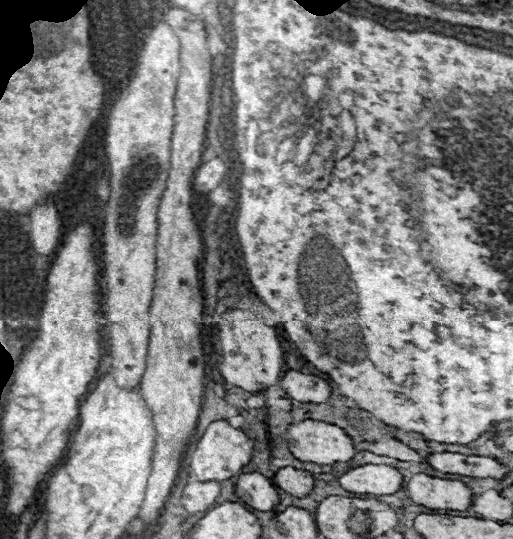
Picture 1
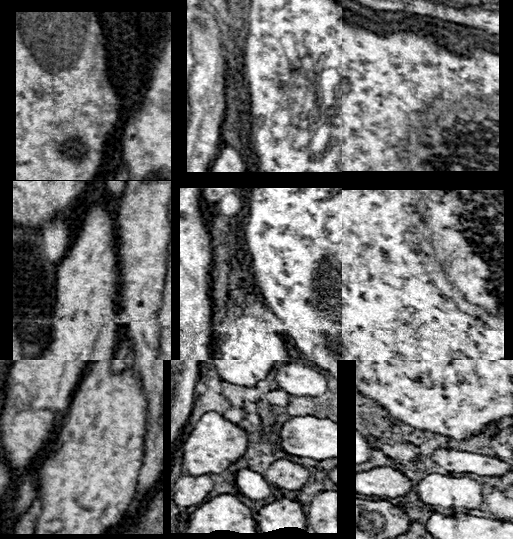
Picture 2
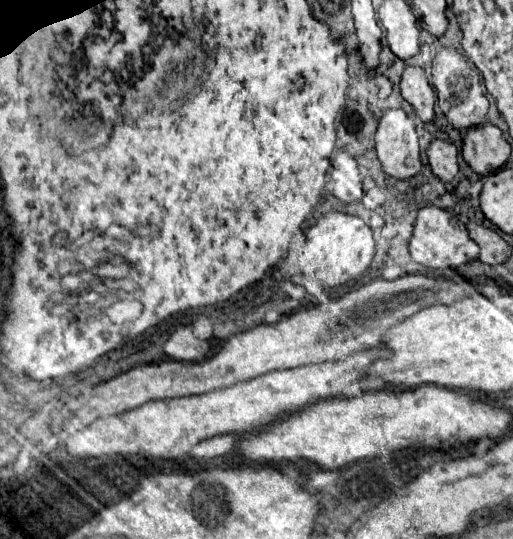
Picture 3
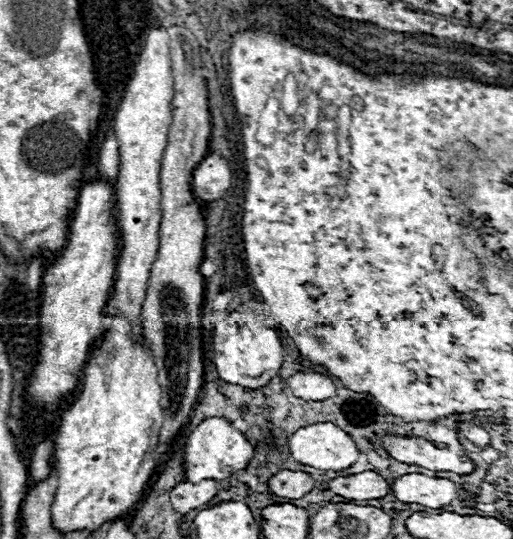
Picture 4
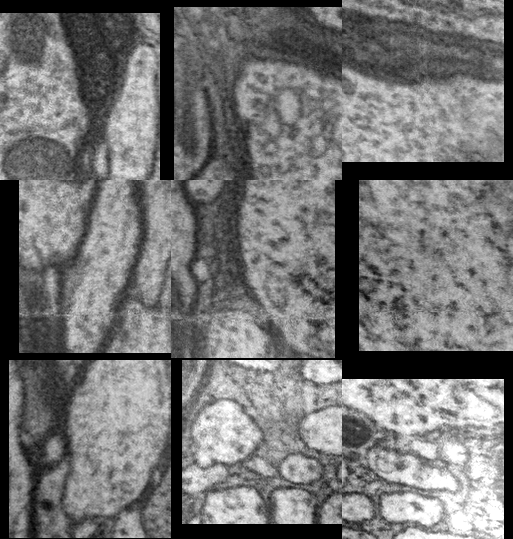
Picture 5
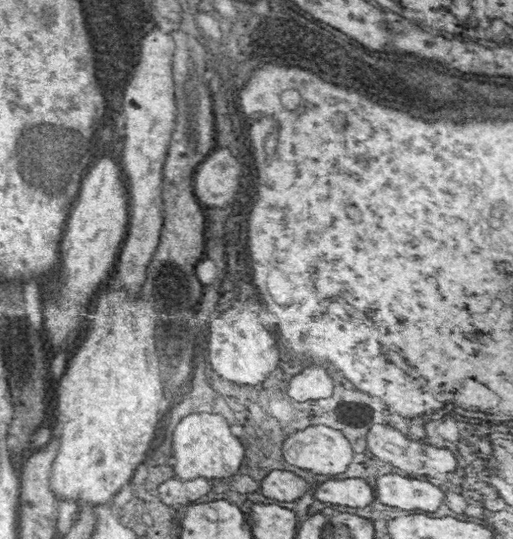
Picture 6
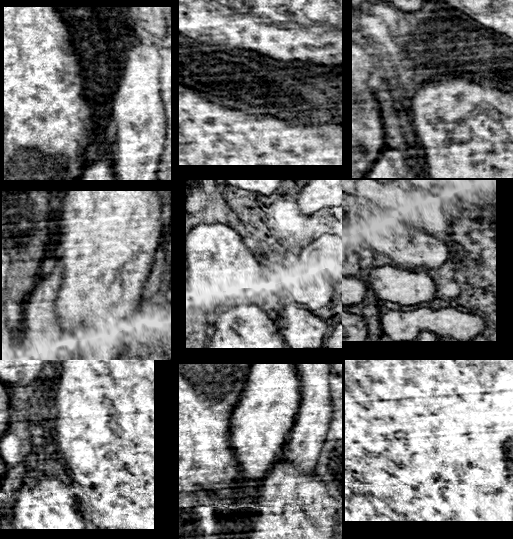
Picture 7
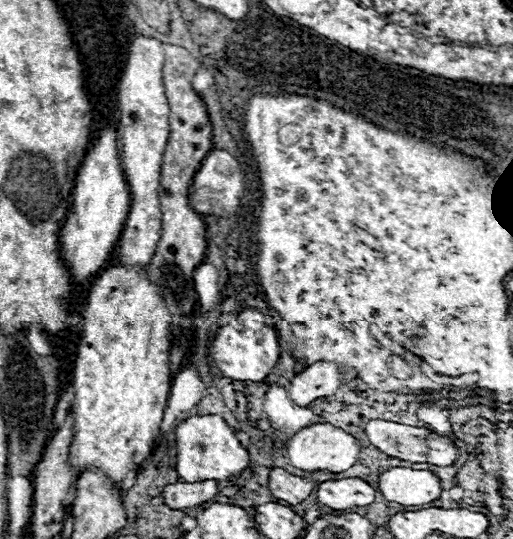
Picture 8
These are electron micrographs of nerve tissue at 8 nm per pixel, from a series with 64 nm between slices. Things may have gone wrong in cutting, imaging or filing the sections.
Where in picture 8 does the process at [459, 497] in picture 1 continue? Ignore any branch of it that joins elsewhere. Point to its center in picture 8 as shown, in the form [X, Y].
[402, 486]

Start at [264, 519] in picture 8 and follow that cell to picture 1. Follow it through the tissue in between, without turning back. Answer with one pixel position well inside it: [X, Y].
[294, 530]

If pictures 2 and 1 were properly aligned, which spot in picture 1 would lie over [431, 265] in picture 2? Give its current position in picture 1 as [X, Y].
[440, 255]

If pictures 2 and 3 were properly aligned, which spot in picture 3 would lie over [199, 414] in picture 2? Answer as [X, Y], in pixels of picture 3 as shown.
[416, 262]

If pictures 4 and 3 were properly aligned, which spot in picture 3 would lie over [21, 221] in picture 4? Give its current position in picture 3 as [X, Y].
[297, 507]

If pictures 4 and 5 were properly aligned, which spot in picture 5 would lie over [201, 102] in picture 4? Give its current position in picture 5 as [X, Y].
[203, 109]

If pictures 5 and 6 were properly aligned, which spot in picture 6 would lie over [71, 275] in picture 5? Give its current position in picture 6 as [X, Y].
[52, 274]

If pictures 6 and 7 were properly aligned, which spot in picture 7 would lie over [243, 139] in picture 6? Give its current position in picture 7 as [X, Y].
[412, 140]

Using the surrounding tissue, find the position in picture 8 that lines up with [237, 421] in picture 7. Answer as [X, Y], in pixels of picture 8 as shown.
[66, 235]

